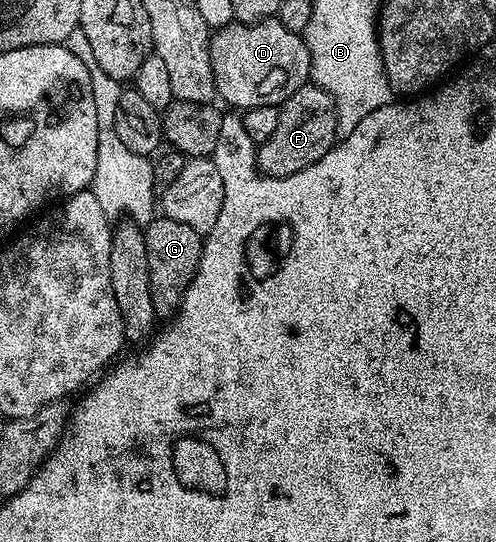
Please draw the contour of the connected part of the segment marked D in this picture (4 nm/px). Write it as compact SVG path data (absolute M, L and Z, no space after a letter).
M273 17L259 23L232 22L218 31L216 28L209 41L216 94L233 106L230 108L275 107L286 103L291 93L310 82L309 50L298 32L287 29Z

